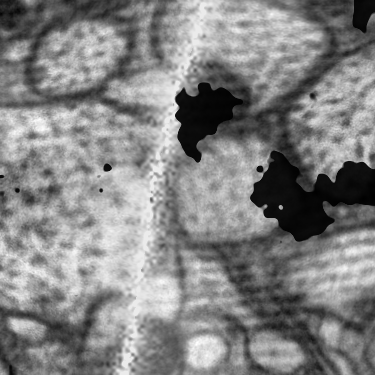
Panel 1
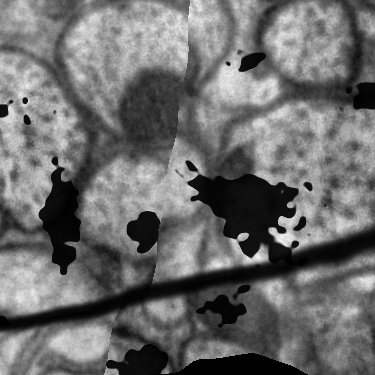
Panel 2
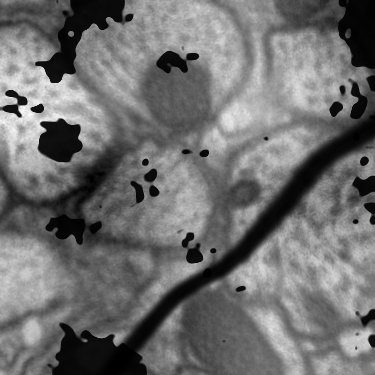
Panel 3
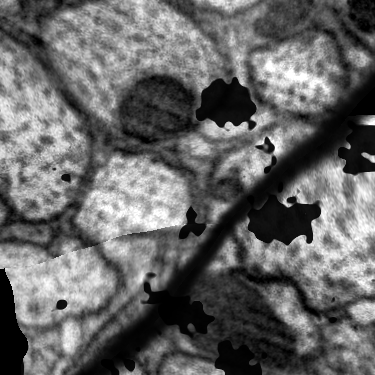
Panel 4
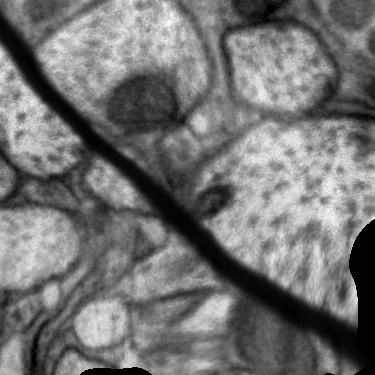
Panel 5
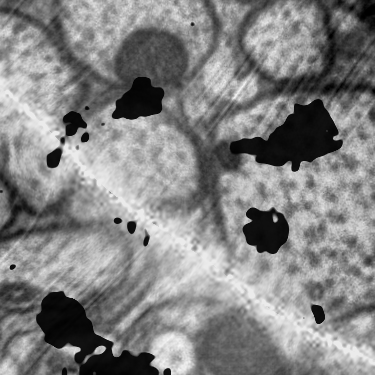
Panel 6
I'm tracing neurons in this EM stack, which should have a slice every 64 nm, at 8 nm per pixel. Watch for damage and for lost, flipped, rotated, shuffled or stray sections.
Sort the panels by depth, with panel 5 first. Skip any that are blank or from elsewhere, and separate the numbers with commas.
5, 3, 4, 1, 2, 6

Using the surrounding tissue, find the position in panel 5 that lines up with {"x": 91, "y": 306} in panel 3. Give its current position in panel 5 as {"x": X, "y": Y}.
{"x": 96, "y": 273}

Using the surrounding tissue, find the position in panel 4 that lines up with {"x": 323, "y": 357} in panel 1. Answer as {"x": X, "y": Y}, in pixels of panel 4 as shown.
{"x": 77, "y": 362}

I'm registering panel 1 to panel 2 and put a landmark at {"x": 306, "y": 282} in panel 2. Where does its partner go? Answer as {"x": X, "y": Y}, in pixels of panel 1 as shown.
{"x": 76, "y": 323}

